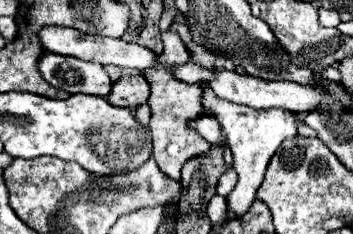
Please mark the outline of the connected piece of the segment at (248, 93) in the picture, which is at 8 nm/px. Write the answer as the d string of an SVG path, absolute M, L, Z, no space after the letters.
M183 64L179 68L175 68L175 76L183 82L189 82L189 84L201 84L203 80L211 84L213 92L225 100L231 100L231 102L237 102L237 104L245 104L245 106L251 106L251 108L285 108L285 110L291 110L291 112L311 112L311 110L317 110L319 104L323 102L323 96L325 92L319 88L313 88L313 86L303 86L303 84L297 84L297 82L267 82L263 78L257 78L257 76L241 76L237 72L229 72L225 68L221 70L215 70L215 72L209 72L197 64Z

